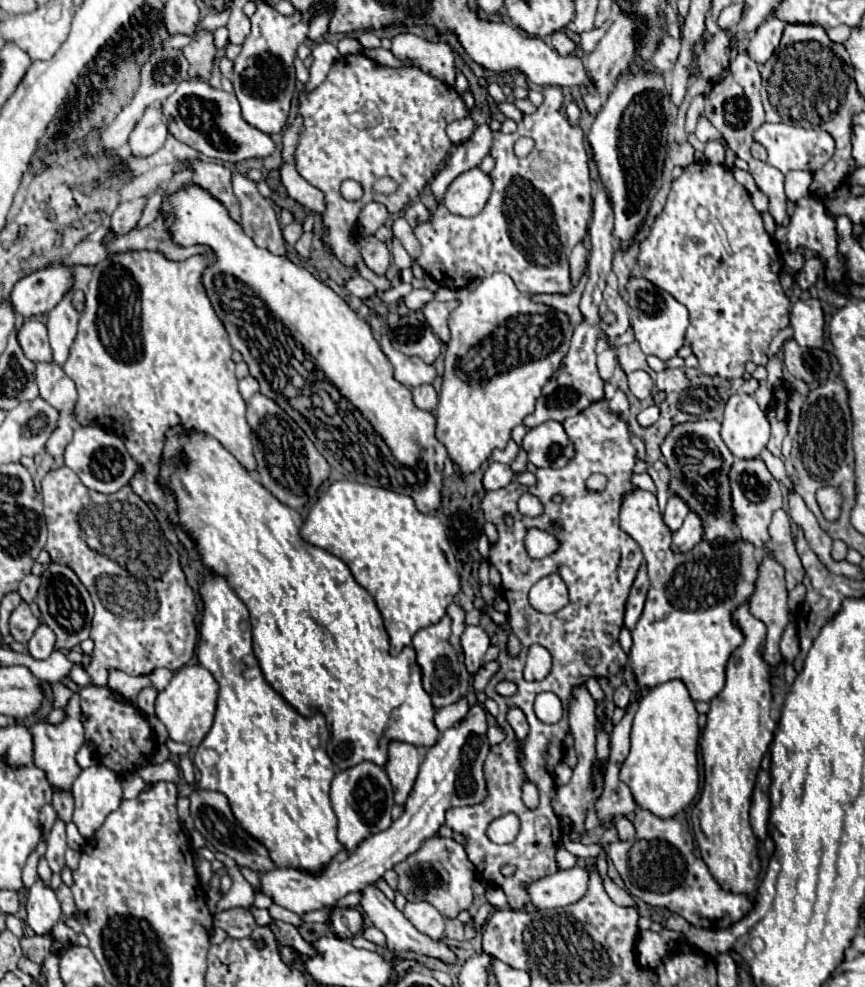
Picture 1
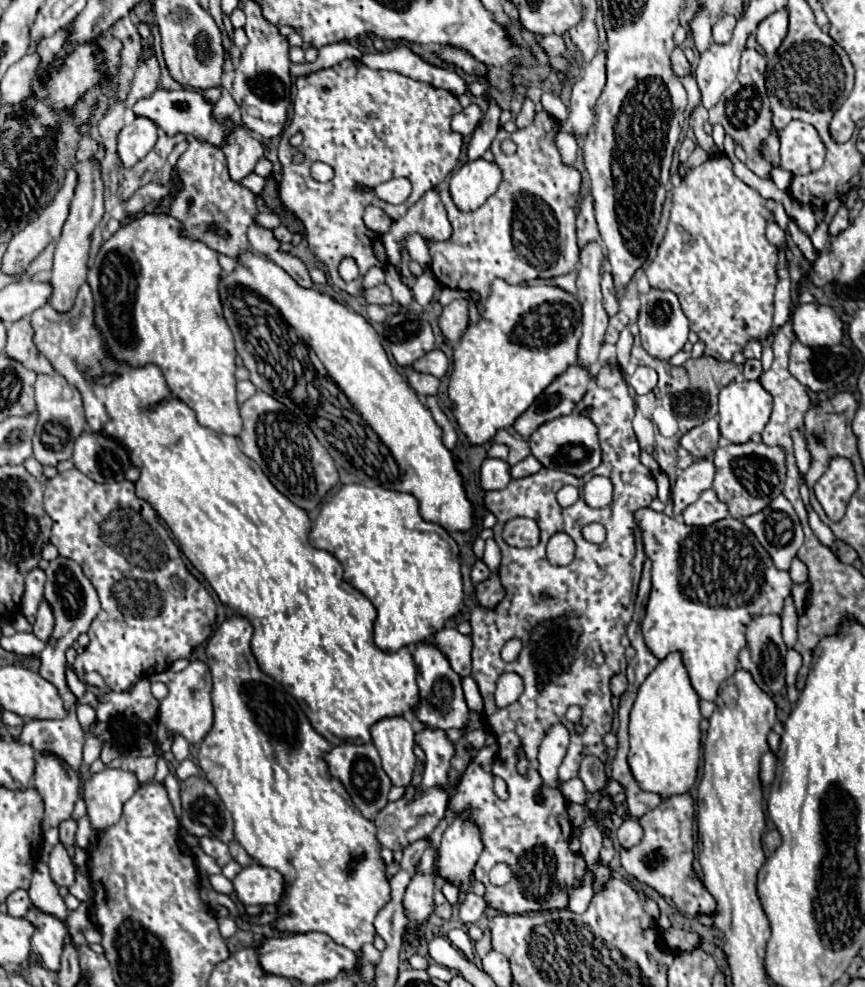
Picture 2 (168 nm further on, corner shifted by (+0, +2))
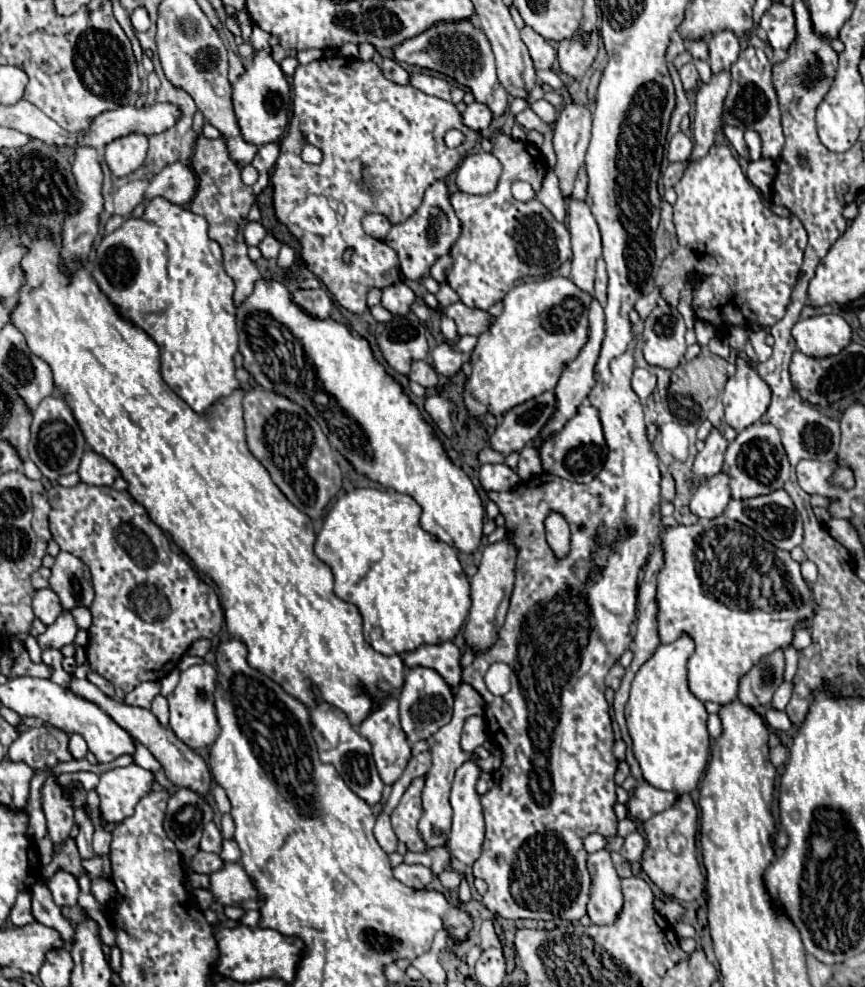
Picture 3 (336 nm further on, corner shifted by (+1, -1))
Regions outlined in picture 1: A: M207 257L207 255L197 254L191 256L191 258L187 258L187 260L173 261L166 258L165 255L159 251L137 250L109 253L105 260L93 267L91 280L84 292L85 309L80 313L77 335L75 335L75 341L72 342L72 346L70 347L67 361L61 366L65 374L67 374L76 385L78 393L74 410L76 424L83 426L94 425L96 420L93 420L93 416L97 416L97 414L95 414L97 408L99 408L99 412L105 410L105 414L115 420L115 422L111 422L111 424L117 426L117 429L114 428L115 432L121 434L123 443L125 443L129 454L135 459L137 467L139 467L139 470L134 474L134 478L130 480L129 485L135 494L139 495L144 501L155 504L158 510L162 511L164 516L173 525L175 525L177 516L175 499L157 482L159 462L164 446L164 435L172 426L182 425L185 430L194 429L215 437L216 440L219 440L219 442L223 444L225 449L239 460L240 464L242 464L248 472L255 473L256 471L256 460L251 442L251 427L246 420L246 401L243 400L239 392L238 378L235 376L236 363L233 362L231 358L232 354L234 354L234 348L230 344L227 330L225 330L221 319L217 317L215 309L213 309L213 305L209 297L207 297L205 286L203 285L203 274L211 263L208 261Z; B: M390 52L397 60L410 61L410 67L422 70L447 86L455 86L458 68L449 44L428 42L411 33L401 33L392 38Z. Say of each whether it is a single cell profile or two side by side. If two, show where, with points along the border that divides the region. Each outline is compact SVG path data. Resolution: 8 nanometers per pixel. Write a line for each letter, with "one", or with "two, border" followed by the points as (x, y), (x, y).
A: one
B: one

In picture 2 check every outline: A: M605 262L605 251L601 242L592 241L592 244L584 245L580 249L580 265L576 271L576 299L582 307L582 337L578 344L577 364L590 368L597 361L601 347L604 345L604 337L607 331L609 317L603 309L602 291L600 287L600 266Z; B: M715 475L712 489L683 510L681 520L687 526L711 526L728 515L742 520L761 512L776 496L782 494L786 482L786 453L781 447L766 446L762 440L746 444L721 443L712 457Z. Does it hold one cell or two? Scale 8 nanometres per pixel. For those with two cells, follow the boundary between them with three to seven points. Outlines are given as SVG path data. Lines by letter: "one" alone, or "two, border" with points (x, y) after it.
A: one
B: two, border (711, 489), (726, 506), (728, 514)

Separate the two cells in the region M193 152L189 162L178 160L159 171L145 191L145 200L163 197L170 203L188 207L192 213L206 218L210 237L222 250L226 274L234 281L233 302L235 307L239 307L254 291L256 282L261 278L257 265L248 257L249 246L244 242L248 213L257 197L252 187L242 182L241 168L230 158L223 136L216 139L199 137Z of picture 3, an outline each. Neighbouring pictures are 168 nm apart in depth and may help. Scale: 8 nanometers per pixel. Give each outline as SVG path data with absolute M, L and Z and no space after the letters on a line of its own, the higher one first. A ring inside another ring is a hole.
M218 136L216 139L199 137L193 152L189 162L197 176L197 188L188 208L192 213L206 218L210 237L222 250L226 274L234 281L233 302L235 307L239 307L239 304L254 291L256 282L261 278L257 265L248 257L249 246L244 242L248 213L255 205L257 197L252 187L242 182L241 168L230 158L223 136Z
M178 160L158 172L145 191L145 200L163 197L175 205L188 207L197 188L197 176L190 162Z

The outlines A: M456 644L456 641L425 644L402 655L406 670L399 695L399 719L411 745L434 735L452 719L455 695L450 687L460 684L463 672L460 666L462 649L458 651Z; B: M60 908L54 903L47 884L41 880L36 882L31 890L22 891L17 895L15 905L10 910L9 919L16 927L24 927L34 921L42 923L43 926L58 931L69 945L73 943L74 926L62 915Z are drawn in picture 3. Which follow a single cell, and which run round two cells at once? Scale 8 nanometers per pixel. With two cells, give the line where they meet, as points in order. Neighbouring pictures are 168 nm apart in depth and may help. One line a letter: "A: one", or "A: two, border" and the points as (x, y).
A: two, border (406, 669), (414, 666), (426, 666), (435, 670), (451, 685)
B: two, border (31, 890), (30, 909), (35, 920)

